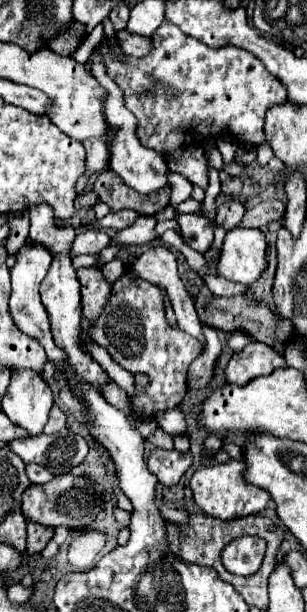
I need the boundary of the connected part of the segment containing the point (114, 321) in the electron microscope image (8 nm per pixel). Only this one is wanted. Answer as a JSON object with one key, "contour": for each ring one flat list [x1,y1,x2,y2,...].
{"contour":[[129,256,125,274,113,284,109,304,105,312,97,318,97,324,91,326,89,336,101,344,115,362,119,362,131,374,145,372,151,378,147,390,137,390,131,398,133,408,139,416,149,418,159,410,177,408,187,392,187,370,189,364,201,354,201,342,183,330,171,326,165,316,165,298,157,284,149,284,133,276,131,266,137,256]]}

